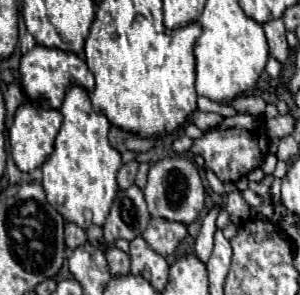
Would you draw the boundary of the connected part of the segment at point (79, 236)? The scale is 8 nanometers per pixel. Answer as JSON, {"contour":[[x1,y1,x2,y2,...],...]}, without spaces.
{"contour":[[67,222,65,224,65,244,67,248,75,250,77,246,83,246,85,242,87,242,85,230,79,228,79,226,75,226,75,224,71,224,71,222]]}

